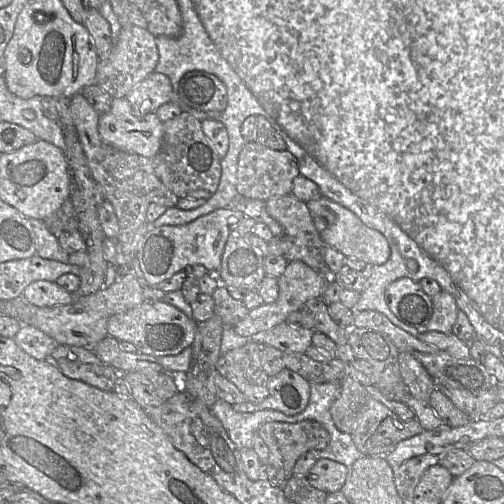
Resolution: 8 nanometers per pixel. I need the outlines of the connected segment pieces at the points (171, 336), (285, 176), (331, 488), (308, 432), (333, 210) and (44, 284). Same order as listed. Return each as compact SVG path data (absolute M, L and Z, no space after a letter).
M144 301L127 311L111 316L107 324L108 335L119 341L132 343L136 352L154 357L177 355L192 345L198 323L181 310L165 301Z
M247 142L238 157L237 192L248 199L266 201L291 194L294 180L300 175L299 161L288 150L277 151L258 142Z
M321 458L309 470L306 479L311 486L325 492L338 492L345 484L349 467Z
M315 420L297 423L268 422L258 428L257 434L269 448L269 457L263 467L263 477L282 490L293 476L297 460L311 450L324 450L331 438L329 432Z
M324 196L308 202L307 206L326 246L336 249L345 257L356 258L373 265L381 265L388 261L391 249L385 236L366 226L352 211Z
M38 280L30 283L23 291L22 297L37 307L53 307L71 304L74 294L67 292L56 282Z

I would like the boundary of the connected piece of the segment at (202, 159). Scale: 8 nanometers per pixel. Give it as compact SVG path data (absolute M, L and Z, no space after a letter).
M182 111L177 117L163 123L163 145L152 158L153 168L162 183L179 198L211 198L218 189L221 178L221 159L214 145L201 127L201 121Z

